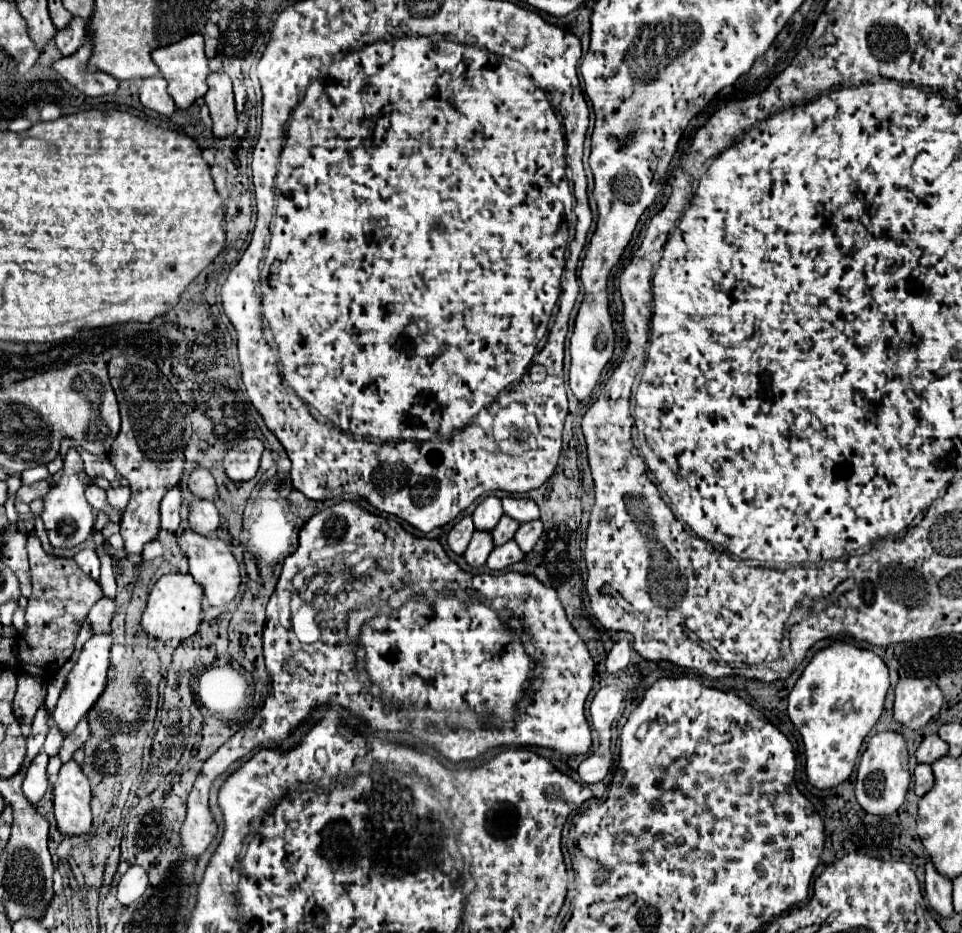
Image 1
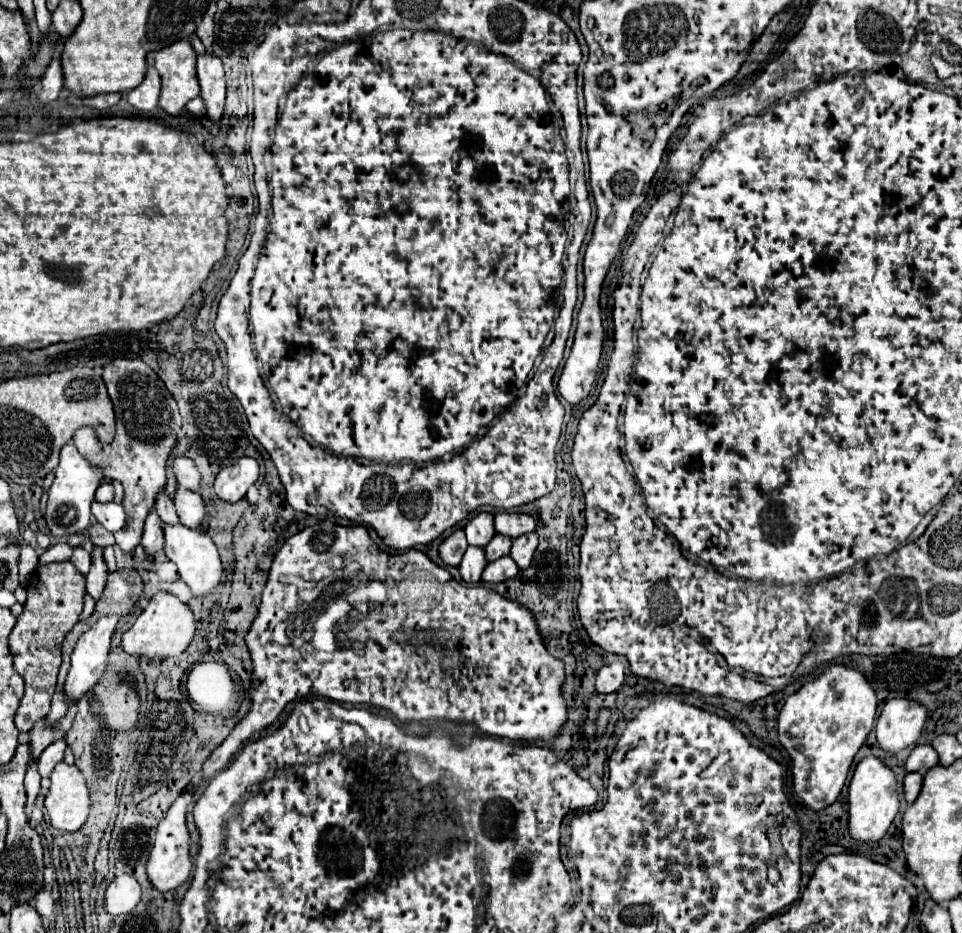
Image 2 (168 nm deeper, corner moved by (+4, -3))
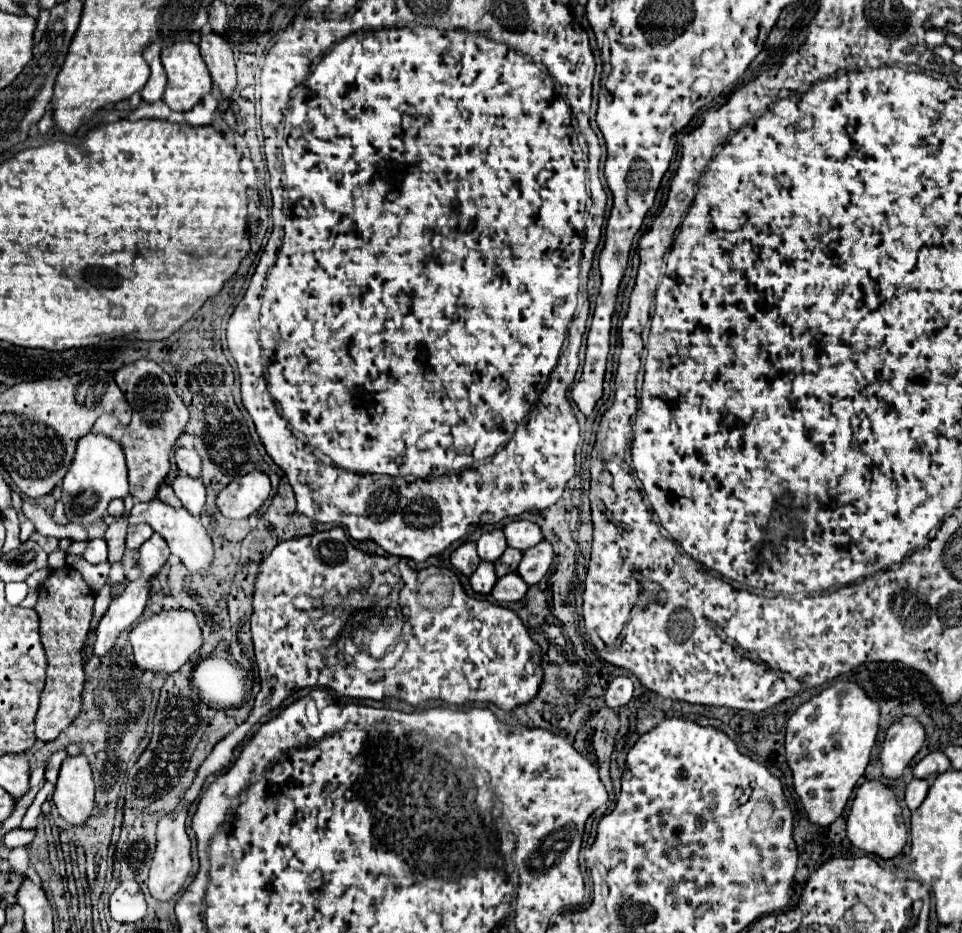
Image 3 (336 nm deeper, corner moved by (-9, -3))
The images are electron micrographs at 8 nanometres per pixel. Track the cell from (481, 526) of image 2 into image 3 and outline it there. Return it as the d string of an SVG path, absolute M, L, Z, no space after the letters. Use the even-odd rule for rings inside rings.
M491 530L483 532L481 538L477 540L477 552L481 560L495 562L507 548L507 540L503 536L503 530Z

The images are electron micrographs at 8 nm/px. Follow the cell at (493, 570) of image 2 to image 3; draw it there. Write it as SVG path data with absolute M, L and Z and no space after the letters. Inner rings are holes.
M509 572L509 576L501 576L497 580L491 590L491 596L497 602L517 602L525 596L527 588L529 586L525 584L525 580L521 580L521 576L517 576L517 572Z

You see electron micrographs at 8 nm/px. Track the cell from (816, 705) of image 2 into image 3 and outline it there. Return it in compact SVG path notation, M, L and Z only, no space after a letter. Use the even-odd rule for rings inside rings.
M835 682L821 694L813 696L805 704L801 704L797 708L797 712L789 718L787 736L785 736L787 762L793 772L795 792L813 824L829 826L831 822L835 822L841 816L847 800L851 798L851 792L853 792L857 780L863 776L863 772L869 764L871 750L875 746L877 732L879 732L879 716L881 714L879 714L877 702L873 698L869 698L867 692L859 684Z

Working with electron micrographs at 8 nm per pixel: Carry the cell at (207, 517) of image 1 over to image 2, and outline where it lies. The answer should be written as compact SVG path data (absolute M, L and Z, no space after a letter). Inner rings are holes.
M176 488L172 500L180 522L188 528L200 528L200 522L204 520L204 512L206 512L206 506L200 494L186 488Z

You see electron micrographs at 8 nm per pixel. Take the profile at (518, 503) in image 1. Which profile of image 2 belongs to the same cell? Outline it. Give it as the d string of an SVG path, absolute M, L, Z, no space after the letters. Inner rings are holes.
M498 512L494 516L494 530L508 538L518 538L522 534L534 532L536 522L528 514L516 514L516 512Z

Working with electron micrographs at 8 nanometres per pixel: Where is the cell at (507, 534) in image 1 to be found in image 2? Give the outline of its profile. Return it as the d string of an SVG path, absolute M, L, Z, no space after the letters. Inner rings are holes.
M494 536L490 540L490 544L484 548L486 560L494 562L494 560L498 560L502 556L508 556L510 554L510 546L512 546L512 540L508 540L506 536Z

